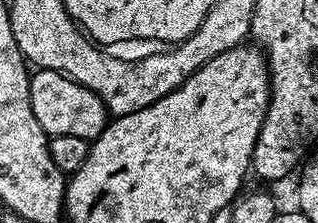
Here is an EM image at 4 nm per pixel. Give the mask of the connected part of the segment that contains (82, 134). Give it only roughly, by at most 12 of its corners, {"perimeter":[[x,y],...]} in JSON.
{"perimeter":[[52,68],[31,73],[49,138],[91,142],[110,122],[100,96]]}

